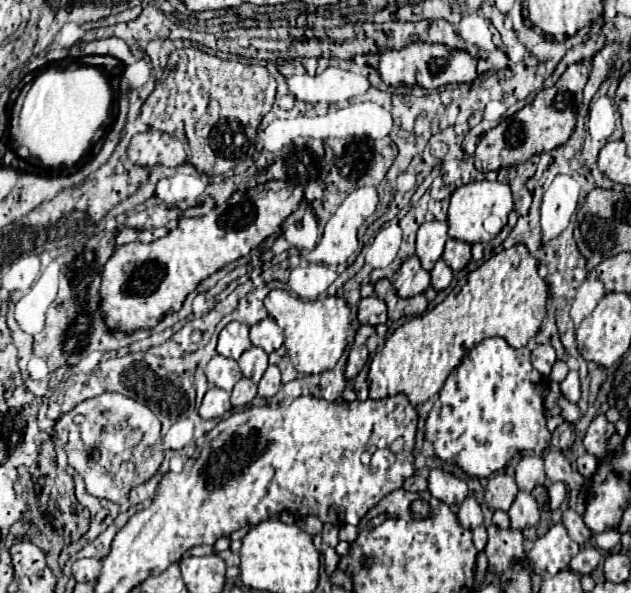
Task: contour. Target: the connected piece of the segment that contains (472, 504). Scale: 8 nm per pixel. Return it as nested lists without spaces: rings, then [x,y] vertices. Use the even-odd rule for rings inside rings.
[[[466,496],[466,502],[460,504],[458,518],[460,518],[460,524],[470,530],[474,530],[476,526],[482,524],[482,510],[480,510],[480,504],[476,502],[474,496]]]

